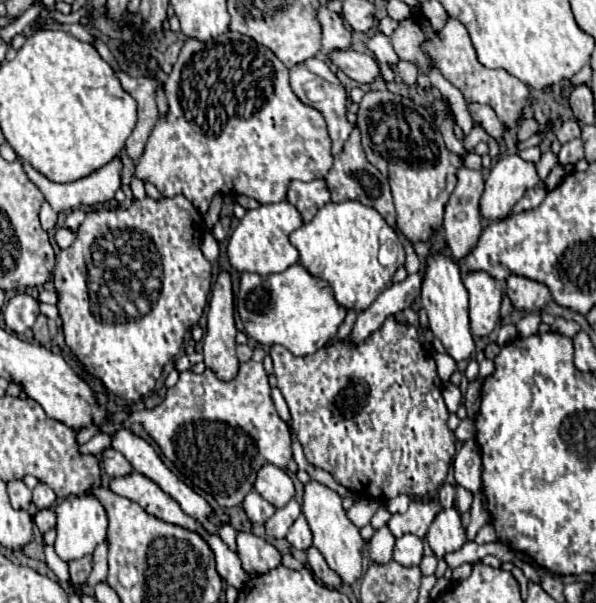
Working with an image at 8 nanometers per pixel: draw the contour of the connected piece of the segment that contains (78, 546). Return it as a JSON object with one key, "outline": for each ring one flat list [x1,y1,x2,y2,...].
{"outline":[[84,494,84,496,78,496,78,498,66,498,54,508,54,514,56,514,56,520,58,520,56,522,54,550,60,556,60,560,70,562,70,560,88,556,88,554,94,552,94,548,98,544,104,542,108,518,106,518,106,512,102,510,102,504,94,496]]}

